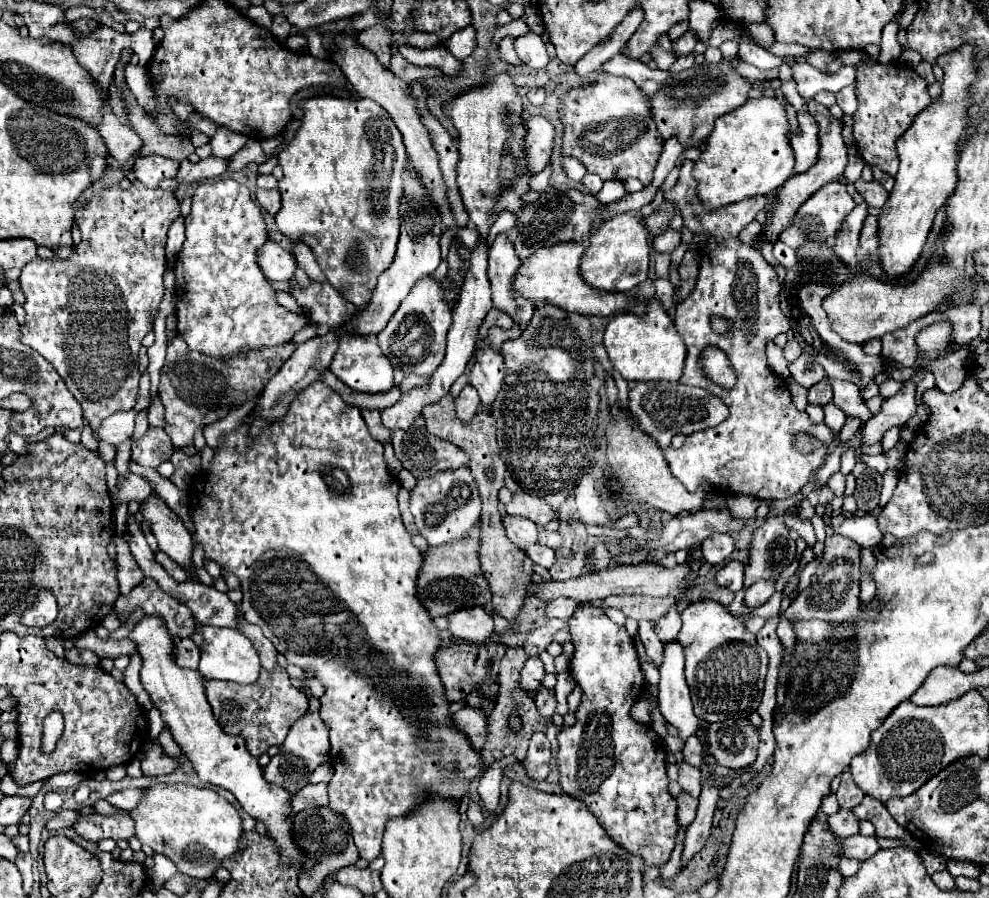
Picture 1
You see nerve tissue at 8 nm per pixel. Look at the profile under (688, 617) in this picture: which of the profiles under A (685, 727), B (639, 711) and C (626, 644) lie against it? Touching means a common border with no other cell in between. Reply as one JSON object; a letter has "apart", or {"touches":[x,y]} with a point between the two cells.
{"A":{"touches":[686,682]},"B":"apart","C":"apart"}

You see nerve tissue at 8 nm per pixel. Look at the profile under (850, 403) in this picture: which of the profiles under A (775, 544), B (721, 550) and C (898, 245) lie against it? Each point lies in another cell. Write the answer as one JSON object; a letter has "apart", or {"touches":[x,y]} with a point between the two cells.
{"A":"apart","B":"apart","C":"apart"}

